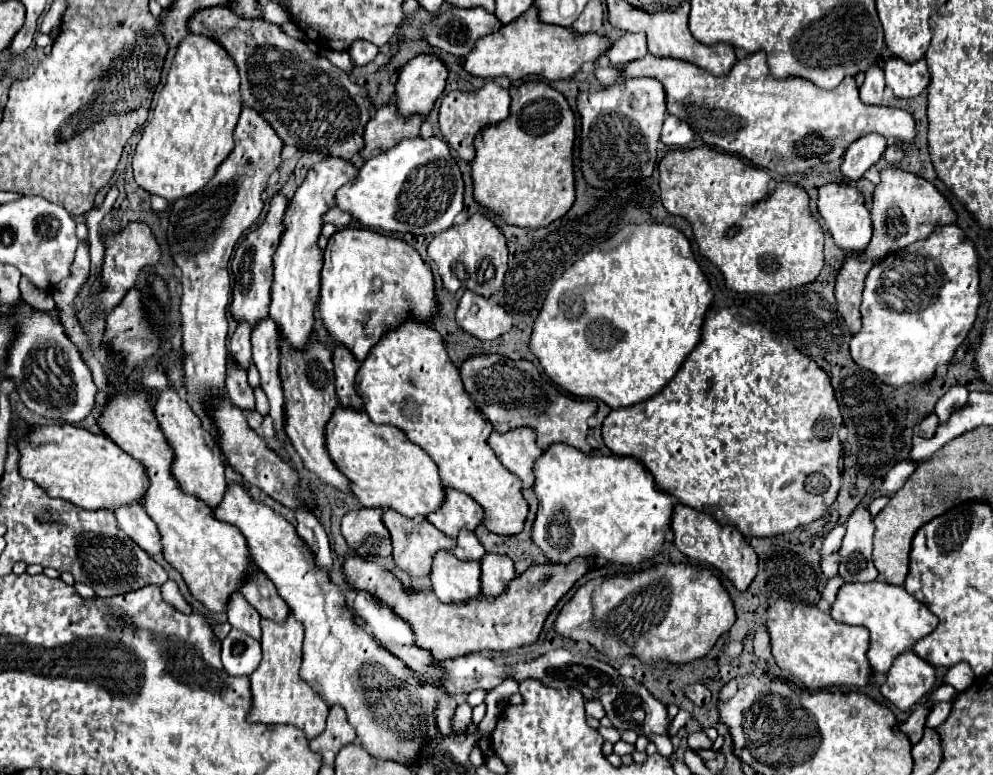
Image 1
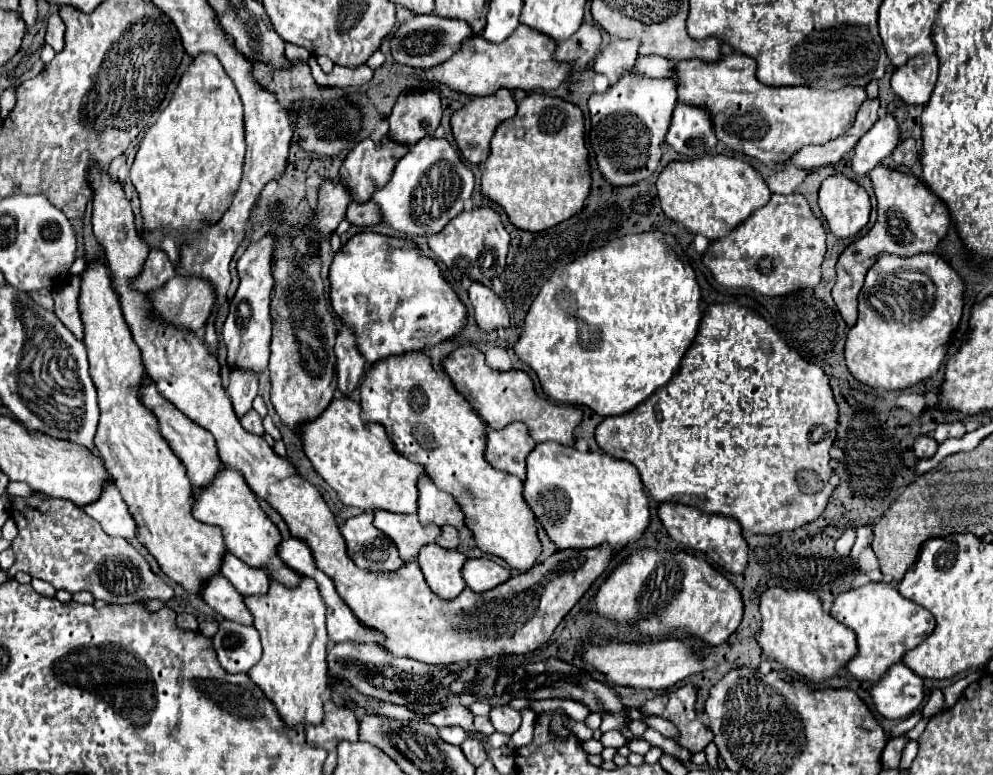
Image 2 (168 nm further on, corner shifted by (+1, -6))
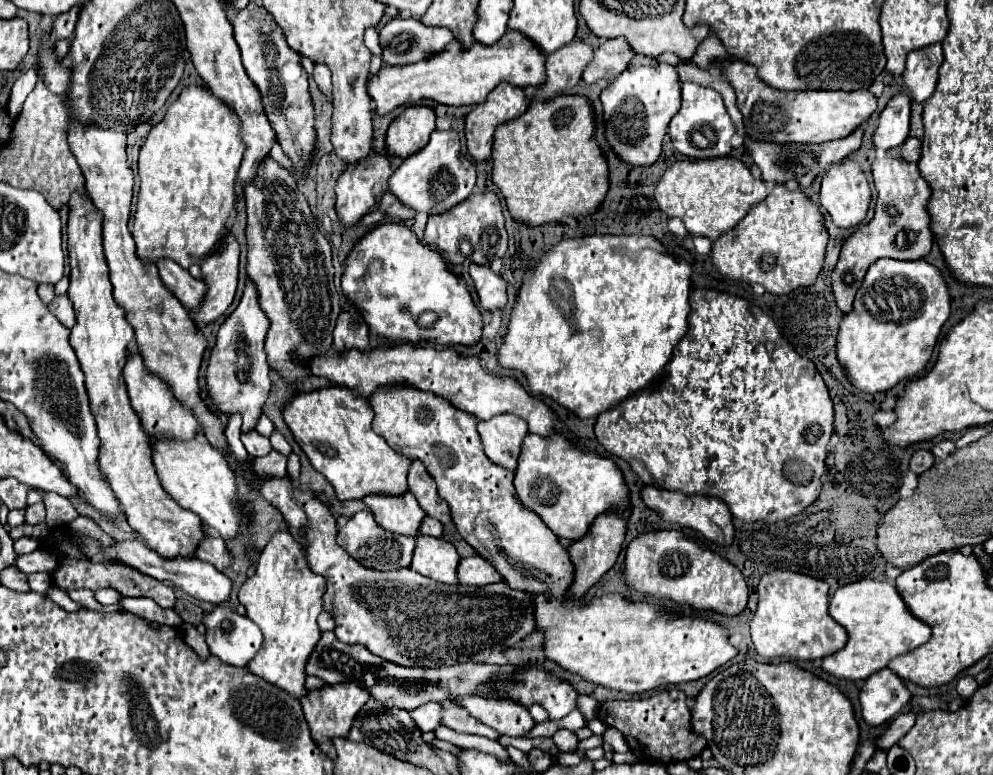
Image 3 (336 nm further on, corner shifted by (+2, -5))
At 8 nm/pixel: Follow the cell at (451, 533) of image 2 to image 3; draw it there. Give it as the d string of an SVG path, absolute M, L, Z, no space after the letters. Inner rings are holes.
M424 517L420 533L430 535L430 537L442 537L442 523L438 519L434 519L434 517Z

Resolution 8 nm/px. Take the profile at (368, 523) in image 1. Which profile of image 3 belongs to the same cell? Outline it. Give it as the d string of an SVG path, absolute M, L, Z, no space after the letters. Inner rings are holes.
M370 509L358 511L354 517L350 517L350 521L338 533L338 545L340 547L344 547L360 565L370 567L370 569L380 569L380 571L410 567L414 543L416 543L416 539L410 535L398 535L398 533L382 529L374 521L374 515Z

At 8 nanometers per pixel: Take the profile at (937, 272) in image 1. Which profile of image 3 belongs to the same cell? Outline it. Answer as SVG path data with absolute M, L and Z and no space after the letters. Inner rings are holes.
M878 259L856 293L854 309L840 321L836 359L856 389L864 393L888 391L902 379L924 371L948 315L950 295L936 267L924 259Z

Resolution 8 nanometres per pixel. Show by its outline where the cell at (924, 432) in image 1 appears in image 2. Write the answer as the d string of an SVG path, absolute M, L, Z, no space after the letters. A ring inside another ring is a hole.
M921 434L921 436L915 438L915 446L913 448L915 448L917 458L929 458L929 456L933 456L937 452L937 442L935 442L935 438Z

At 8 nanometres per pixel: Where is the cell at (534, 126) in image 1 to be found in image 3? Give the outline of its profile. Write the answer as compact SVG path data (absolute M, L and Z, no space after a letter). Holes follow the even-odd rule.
M560 95L546 103L532 101L524 115L496 129L492 149L492 181L504 193L508 211L516 221L528 225L560 223L564 217L590 215L598 209L610 189L610 171L604 151L594 139L594 129L596 127L590 101L580 95Z

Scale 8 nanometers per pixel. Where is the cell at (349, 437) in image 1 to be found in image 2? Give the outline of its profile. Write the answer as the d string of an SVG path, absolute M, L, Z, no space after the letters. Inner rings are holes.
M335 398L329 408L301 432L307 458L345 506L357 506L365 512L387 510L395 514L417 514L417 480L425 474L425 468L399 454L385 436L383 426L365 424L359 418L357 402L351 398Z

